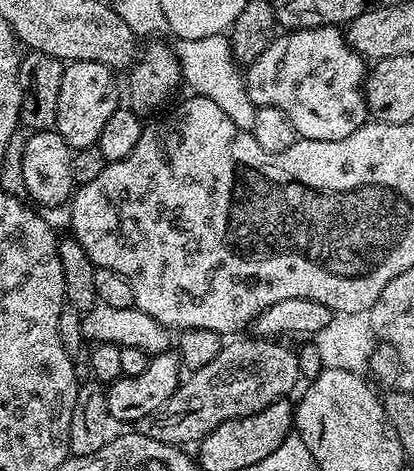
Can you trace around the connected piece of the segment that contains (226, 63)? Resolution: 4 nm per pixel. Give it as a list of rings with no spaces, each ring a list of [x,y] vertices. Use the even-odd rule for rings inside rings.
[[[225,33],[197,39],[197,45],[181,45],[181,58],[178,62],[184,84],[193,85],[192,92],[196,96],[211,99],[211,103],[223,107],[223,112],[231,119],[231,123],[235,123],[237,129],[253,130],[255,111],[259,106],[253,102],[251,95],[247,95],[245,74],[233,57],[231,43]]]

